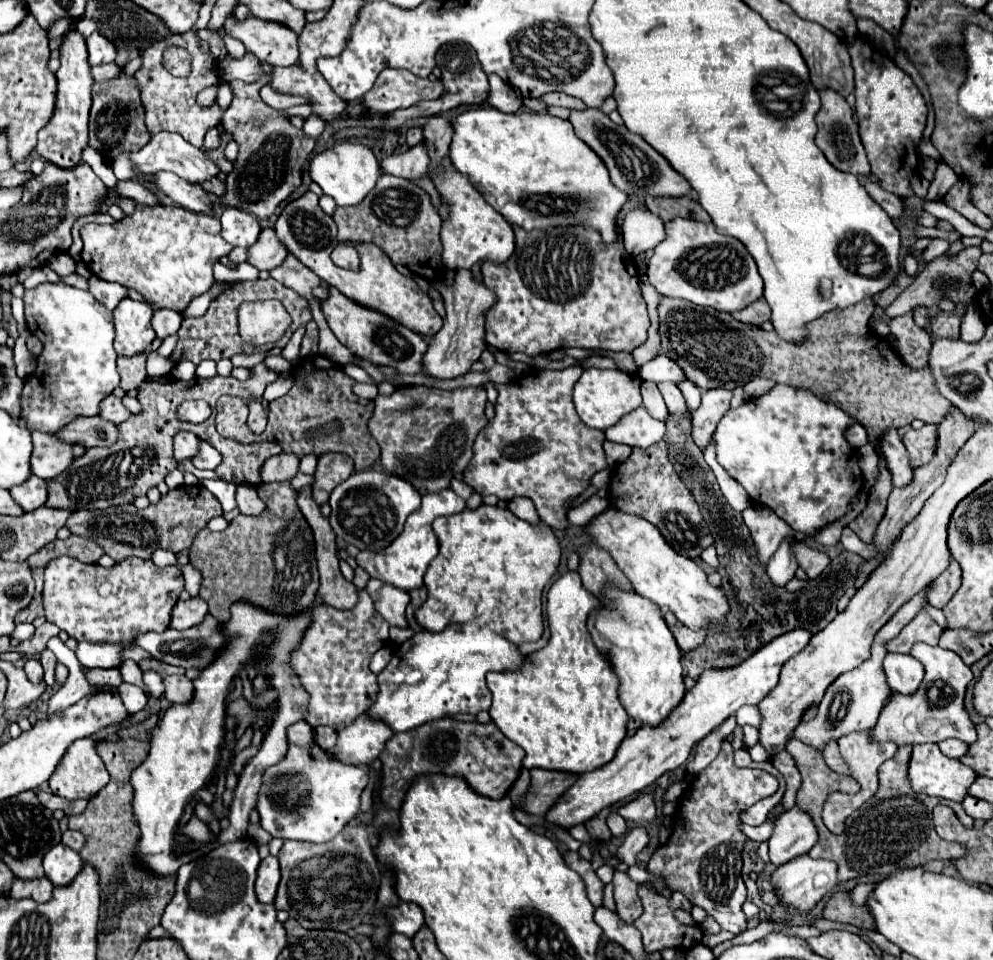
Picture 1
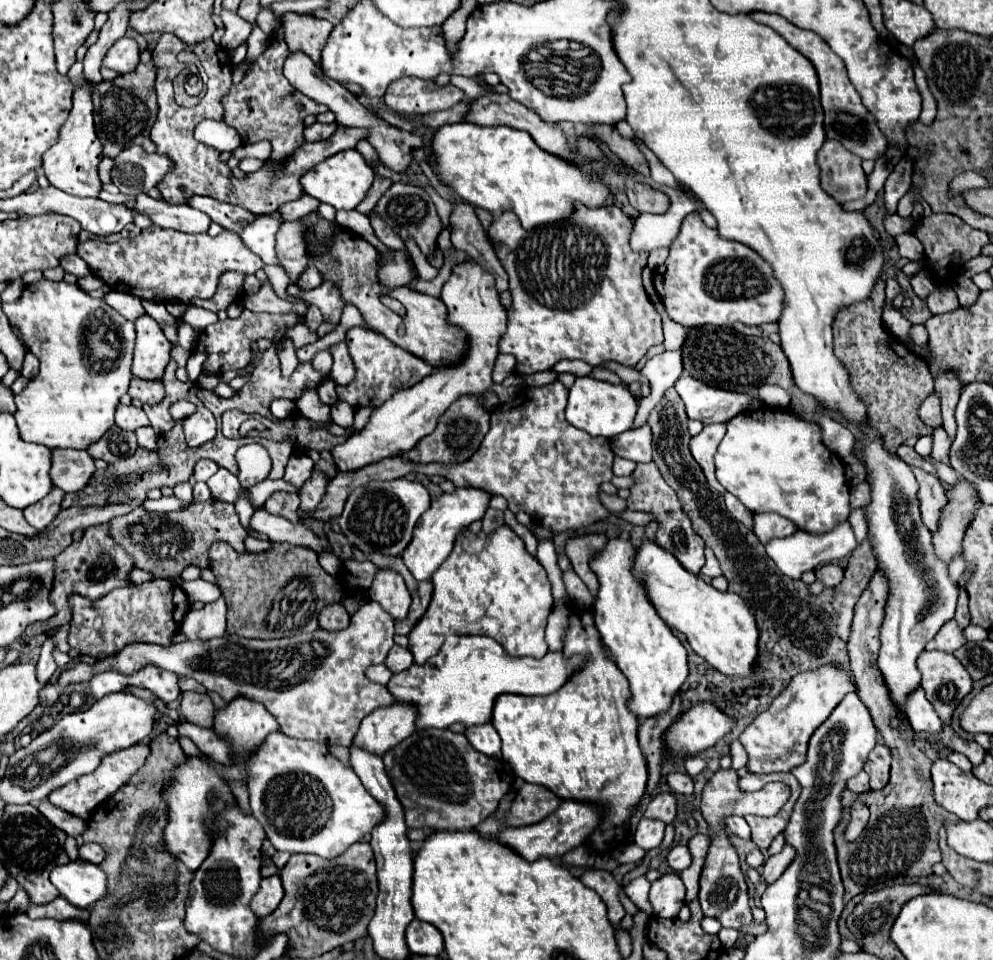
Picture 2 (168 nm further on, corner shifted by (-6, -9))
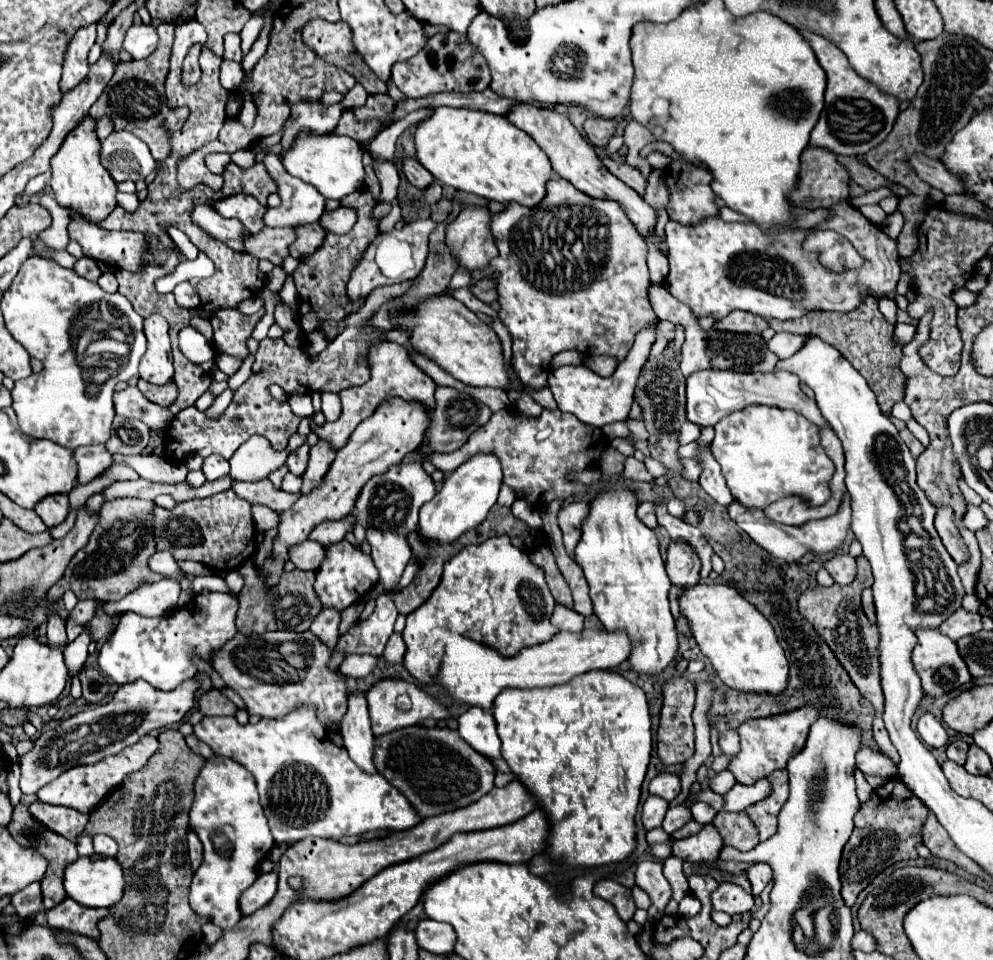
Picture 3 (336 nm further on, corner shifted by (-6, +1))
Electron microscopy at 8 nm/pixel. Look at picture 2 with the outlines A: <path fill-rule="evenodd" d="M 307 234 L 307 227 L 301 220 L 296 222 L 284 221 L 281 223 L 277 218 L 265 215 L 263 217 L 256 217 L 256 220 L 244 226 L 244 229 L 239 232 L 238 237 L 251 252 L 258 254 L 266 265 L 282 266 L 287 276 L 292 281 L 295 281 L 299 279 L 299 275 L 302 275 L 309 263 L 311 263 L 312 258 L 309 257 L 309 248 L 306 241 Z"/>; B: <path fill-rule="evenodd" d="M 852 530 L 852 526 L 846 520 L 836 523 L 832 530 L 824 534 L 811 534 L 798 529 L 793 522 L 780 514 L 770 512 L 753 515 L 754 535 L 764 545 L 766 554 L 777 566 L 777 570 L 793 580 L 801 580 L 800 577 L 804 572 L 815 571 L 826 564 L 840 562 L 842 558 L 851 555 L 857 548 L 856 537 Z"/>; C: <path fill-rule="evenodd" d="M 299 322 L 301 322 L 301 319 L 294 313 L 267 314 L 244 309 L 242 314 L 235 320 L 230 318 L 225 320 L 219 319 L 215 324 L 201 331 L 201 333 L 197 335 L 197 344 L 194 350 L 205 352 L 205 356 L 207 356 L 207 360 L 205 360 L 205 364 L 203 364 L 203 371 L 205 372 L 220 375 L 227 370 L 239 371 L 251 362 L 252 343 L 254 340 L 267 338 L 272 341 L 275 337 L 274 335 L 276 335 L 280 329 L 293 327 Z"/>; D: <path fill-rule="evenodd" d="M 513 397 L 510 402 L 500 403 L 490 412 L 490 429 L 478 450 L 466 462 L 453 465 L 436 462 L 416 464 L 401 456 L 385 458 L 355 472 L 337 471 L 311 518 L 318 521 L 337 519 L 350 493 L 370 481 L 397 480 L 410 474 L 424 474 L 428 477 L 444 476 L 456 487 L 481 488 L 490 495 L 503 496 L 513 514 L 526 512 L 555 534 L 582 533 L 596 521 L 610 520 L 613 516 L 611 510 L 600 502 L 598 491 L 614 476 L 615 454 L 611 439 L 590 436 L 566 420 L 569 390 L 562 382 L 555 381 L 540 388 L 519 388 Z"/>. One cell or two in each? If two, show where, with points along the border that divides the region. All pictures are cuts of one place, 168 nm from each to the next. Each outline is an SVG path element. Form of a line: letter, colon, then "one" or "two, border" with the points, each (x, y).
A: two, border (281, 223), (274, 239), (274, 250), (280, 264)
B: two, border (799, 529), (789, 535), (772, 538), (764, 545)
C: one
D: one

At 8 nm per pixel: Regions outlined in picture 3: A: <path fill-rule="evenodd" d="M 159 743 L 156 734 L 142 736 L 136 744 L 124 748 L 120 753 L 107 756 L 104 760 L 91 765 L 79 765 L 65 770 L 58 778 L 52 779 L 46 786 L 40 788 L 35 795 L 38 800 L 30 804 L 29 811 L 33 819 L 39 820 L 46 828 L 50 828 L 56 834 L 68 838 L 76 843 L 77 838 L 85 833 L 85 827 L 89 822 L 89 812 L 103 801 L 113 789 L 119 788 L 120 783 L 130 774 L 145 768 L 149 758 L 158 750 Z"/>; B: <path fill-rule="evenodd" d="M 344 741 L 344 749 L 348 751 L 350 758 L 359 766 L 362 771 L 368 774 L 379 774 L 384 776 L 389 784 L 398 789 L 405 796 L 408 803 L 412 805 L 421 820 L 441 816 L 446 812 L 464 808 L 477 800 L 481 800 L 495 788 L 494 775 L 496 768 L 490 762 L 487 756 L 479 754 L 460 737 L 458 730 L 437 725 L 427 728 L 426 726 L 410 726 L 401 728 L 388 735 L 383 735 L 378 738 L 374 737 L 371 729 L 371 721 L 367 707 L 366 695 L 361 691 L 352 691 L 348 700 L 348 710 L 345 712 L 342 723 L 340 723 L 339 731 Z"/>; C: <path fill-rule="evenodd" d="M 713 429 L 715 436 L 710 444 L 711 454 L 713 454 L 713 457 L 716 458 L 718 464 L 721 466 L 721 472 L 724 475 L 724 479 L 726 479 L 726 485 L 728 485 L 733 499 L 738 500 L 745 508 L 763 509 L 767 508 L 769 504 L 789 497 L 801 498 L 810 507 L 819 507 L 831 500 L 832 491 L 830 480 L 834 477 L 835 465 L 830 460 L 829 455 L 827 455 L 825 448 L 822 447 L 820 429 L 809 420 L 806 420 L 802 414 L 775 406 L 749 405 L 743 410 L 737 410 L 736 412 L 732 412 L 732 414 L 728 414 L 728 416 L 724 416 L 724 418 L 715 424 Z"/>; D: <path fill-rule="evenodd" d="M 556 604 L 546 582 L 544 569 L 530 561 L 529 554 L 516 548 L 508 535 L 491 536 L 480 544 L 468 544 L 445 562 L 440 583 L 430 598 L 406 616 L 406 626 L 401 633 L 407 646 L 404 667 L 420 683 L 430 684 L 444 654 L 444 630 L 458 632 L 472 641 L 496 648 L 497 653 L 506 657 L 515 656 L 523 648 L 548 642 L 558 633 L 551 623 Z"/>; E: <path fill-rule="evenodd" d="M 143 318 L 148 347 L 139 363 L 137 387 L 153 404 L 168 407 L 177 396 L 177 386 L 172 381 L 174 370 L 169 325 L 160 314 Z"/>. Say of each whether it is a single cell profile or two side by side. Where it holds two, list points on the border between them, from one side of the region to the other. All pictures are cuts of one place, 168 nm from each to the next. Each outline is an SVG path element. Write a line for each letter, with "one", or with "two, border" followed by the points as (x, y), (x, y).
A: two, border (38, 799), (47, 803), (72, 807), (88, 814)
B: two, border (375, 738), (373, 740), (372, 762), (379, 772)
C: one
D: one
E: two, border (140, 379), (143, 378), (149, 383), (157, 384), (171, 381)

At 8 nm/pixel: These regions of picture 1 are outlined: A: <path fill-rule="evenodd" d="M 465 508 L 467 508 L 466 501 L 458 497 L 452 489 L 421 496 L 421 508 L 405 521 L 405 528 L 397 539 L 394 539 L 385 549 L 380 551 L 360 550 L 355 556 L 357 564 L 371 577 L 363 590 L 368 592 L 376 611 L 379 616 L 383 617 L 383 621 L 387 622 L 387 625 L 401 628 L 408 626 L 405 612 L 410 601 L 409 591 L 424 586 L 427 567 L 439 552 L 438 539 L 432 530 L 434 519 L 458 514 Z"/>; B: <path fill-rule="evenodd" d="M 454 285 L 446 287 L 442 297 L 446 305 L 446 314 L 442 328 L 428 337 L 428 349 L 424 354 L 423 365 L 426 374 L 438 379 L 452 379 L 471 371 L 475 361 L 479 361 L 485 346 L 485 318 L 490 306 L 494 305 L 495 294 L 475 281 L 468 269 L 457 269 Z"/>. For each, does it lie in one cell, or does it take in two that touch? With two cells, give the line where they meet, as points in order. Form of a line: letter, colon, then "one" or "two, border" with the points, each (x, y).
A: two, border (371, 578), (378, 578), (408, 592)
B: one

